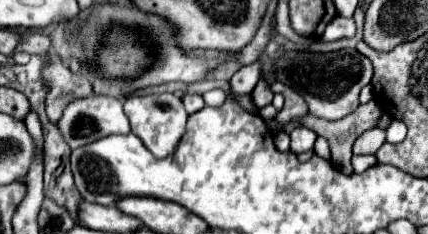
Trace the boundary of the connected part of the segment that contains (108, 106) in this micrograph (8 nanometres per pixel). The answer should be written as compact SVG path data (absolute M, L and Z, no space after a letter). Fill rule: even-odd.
M89 95L89 97L73 99L63 109L63 115L57 121L57 127L59 127L65 143L71 149L83 147L83 145L93 143L93 141L97 141L101 137L107 137L107 135L125 135L125 133L131 131L127 115L121 111L121 103L117 99L105 97L105 95Z

